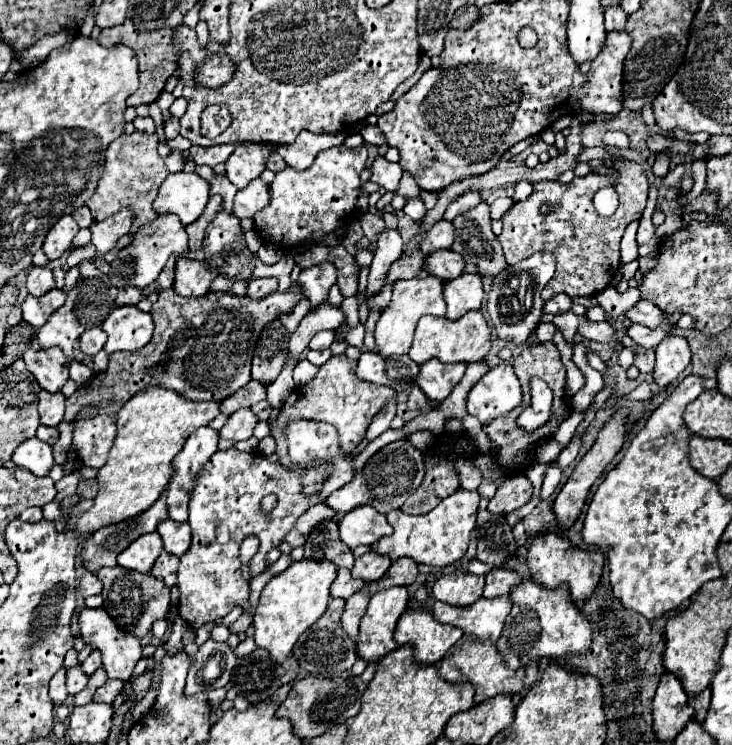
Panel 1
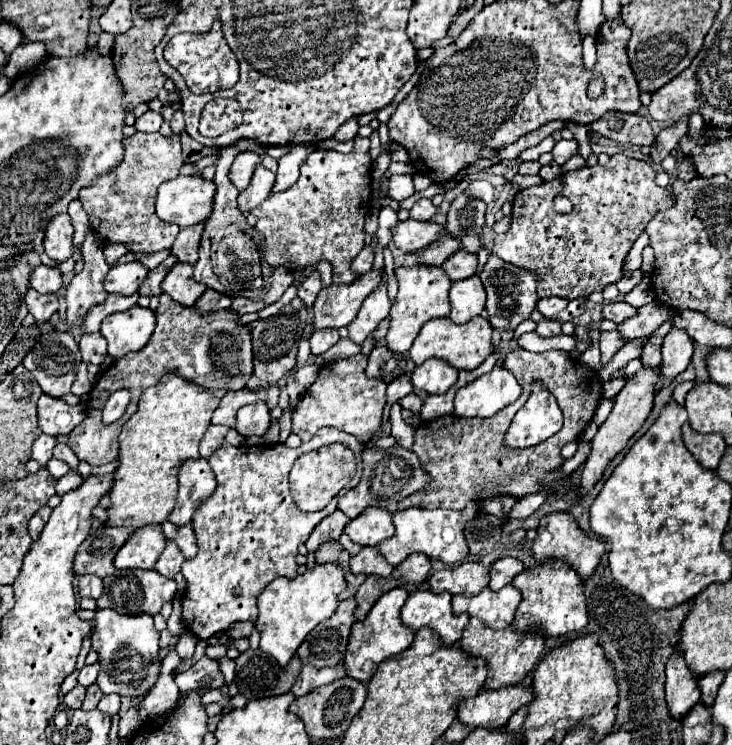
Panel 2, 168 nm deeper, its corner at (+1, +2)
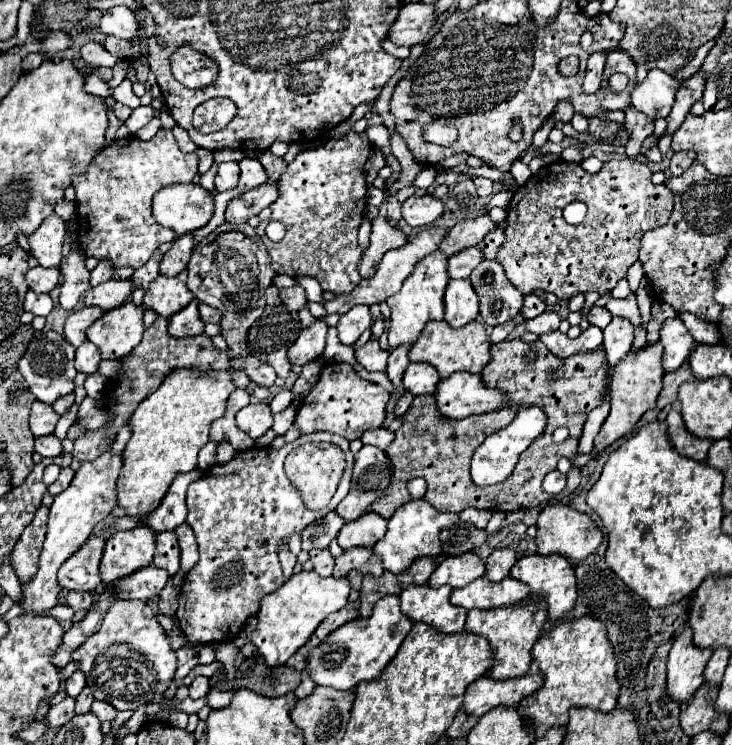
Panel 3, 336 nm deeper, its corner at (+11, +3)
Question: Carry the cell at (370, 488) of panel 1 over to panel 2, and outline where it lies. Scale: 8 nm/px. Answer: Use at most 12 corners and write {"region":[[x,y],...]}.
{"region":[[399,445],[363,451],[357,487],[339,497],[349,519],[393,509],[427,487],[419,457]]}

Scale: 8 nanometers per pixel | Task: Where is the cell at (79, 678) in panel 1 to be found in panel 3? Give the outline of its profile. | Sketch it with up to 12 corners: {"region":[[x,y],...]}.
{"region":[[65,698],[49,708],[45,724],[61,728],[75,716],[75,700]]}

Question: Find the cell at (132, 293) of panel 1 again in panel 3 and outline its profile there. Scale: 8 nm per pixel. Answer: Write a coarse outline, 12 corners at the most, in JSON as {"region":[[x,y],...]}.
{"region":[[81,308],[65,322],[65,340],[75,348],[101,308]]}

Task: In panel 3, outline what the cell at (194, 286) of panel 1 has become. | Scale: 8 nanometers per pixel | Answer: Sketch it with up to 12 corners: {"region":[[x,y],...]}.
{"region":[[185,270],[157,276],[143,306],[171,318],[195,298]]}

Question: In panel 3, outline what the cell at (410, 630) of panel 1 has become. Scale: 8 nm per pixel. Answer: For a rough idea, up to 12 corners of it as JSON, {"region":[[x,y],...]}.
{"region":[[407,586],[401,610],[443,634],[465,628],[451,586]]}

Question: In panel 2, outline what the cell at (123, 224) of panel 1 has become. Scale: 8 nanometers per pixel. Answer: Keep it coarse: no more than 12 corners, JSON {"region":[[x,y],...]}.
{"region":[[105,245],[105,261],[113,265],[127,253],[125,245]]}

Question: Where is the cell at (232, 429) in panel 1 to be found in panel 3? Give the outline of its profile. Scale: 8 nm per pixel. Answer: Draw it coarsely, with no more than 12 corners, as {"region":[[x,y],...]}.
{"region":[[249,404],[237,426],[255,440],[273,426],[269,404]]}

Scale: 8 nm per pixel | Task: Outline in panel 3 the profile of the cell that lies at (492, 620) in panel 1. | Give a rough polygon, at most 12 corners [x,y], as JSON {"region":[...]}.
{"region":[[481,576],[453,590],[451,604],[487,610],[517,604],[529,586]]}

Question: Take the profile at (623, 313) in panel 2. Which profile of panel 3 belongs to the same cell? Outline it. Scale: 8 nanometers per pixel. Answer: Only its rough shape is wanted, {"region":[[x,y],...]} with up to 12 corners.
{"region":[[593,306],[587,312],[591,326],[605,328],[611,322],[607,308]]}

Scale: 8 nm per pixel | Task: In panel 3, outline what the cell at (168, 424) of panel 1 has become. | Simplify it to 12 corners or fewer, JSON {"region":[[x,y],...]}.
{"region":[[173,370],[133,412],[119,506],[145,518],[195,470],[237,386]]}

